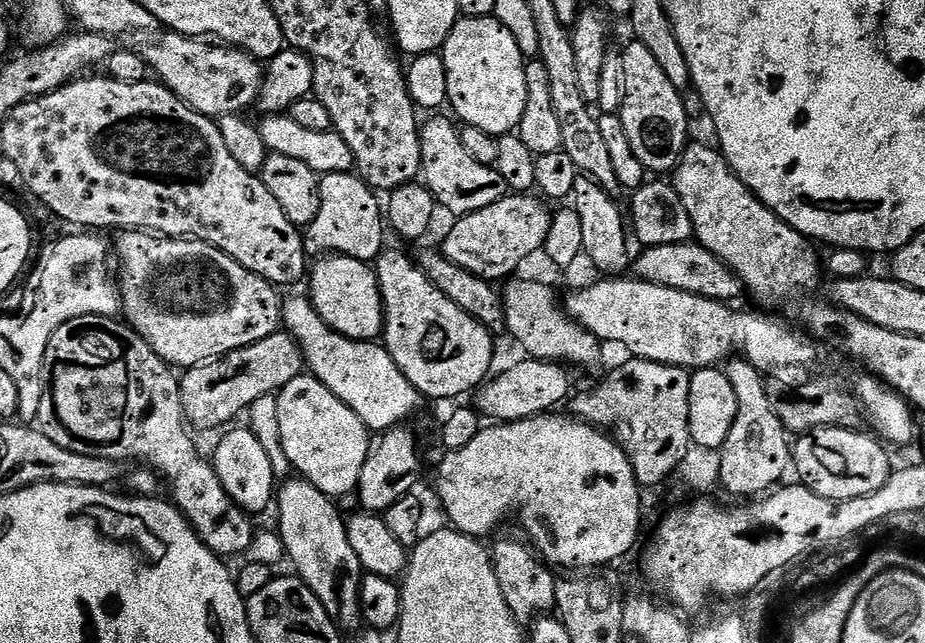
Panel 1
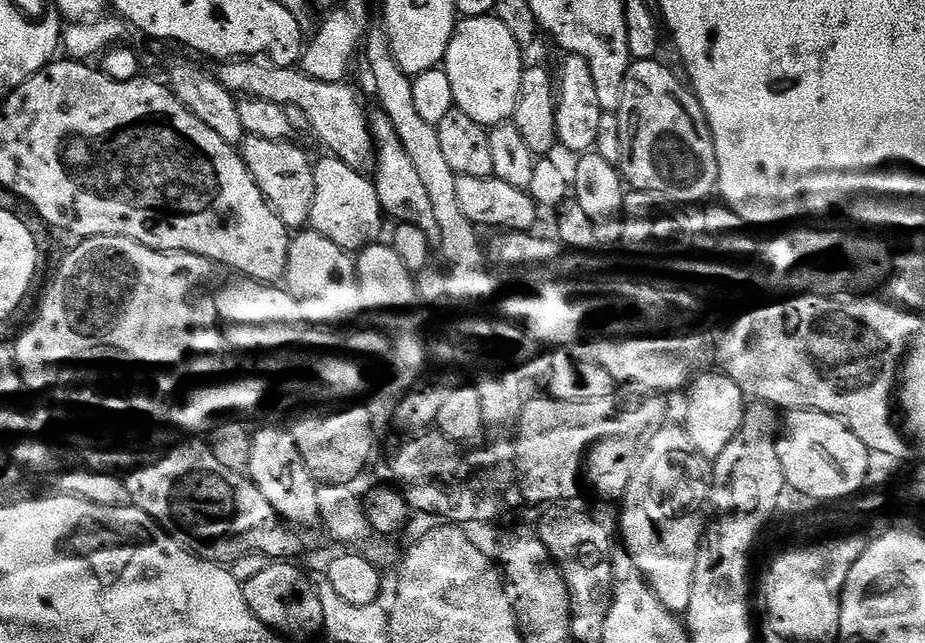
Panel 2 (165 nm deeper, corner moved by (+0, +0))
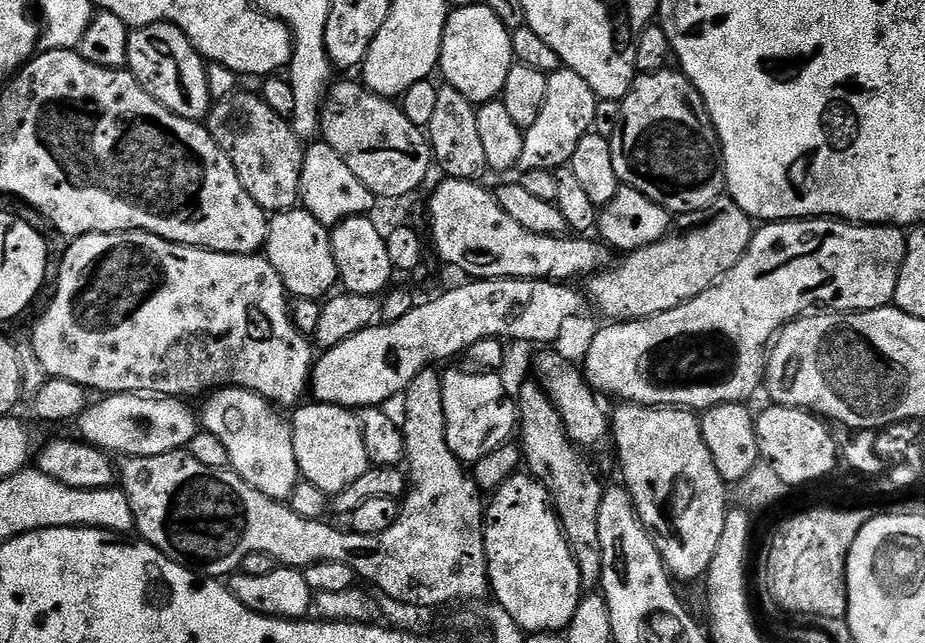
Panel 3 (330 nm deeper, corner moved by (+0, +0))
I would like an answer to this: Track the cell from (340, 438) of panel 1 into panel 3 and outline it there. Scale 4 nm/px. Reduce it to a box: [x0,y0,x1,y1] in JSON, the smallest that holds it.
[290,403,370,494]

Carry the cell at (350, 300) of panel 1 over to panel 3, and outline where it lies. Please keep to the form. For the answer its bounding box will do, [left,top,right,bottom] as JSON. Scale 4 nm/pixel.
[266,206,340,300]

